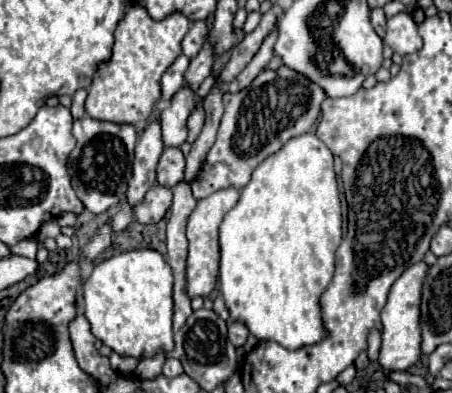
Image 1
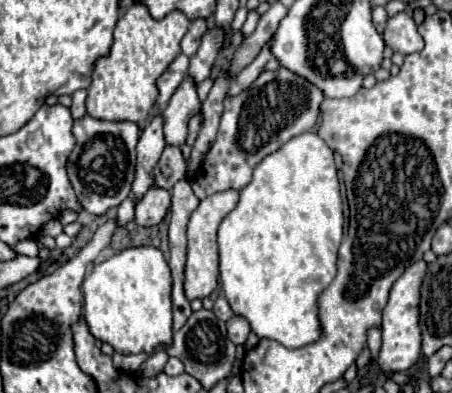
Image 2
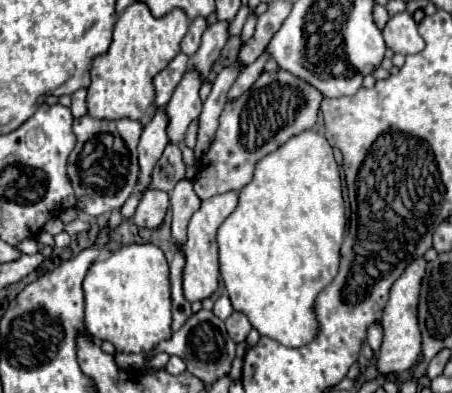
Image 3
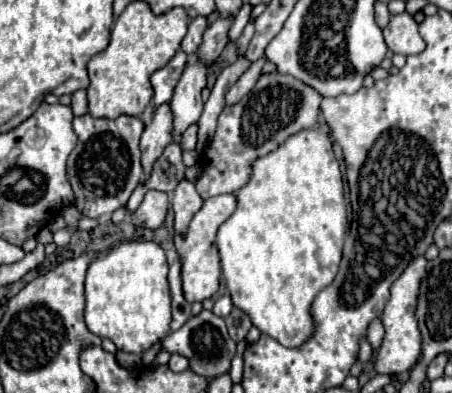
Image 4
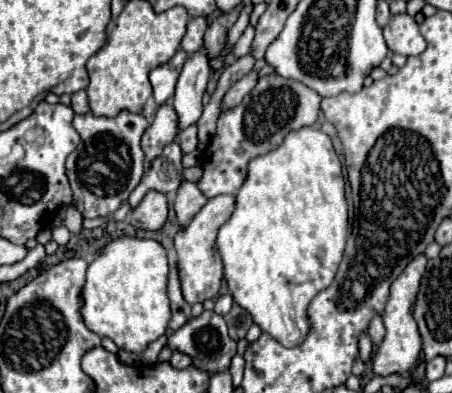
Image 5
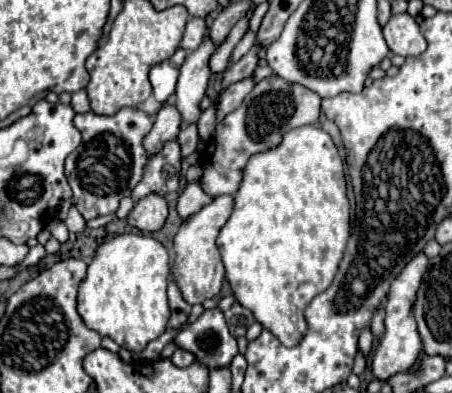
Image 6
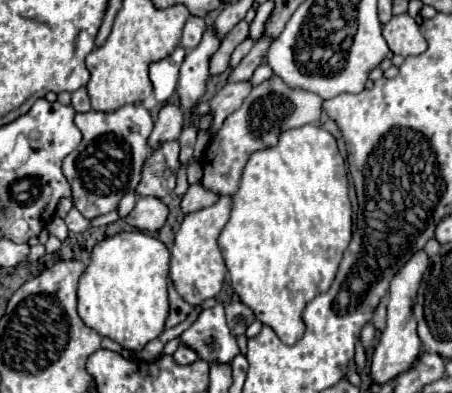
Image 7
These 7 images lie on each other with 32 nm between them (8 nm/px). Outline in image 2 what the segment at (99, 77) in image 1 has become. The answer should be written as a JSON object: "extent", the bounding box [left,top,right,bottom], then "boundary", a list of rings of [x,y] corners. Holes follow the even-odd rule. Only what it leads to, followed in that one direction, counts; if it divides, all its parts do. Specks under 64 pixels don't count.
{"extent":[86,2,190,122],"boundary":[[[134,2],[114,28],[114,42],[108,56],[94,64],[92,84],[88,88],[86,110],[98,120],[132,120],[142,122],[156,102],[156,78],[180,54],[180,40],[186,34],[190,20],[184,12],[174,10],[162,20],[154,20],[148,8]]]}

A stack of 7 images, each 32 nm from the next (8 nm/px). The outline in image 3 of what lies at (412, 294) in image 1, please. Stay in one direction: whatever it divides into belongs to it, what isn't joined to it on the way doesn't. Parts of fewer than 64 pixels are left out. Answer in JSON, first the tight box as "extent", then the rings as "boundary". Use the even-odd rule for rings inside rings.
{"extent":[376,258,426,374],"boundary":[[[416,258],[404,274],[392,284],[390,288],[390,300],[382,312],[382,328],[384,328],[384,342],[376,358],[376,366],[380,374],[402,374],[410,370],[420,356],[420,328],[416,334],[416,308],[418,308],[418,292],[420,292],[420,282],[426,270],[426,260]]]}

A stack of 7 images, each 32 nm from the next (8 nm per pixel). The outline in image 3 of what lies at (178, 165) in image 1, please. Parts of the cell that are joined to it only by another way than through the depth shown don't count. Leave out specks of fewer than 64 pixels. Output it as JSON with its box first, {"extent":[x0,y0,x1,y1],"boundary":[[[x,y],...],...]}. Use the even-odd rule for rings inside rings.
{"extent":[148,144,186,192],"boundary":[[[168,144],[162,158],[156,162],[156,168],[152,172],[152,180],[148,188],[172,192],[172,188],[184,178],[186,164],[182,162],[182,152],[178,144]]]}

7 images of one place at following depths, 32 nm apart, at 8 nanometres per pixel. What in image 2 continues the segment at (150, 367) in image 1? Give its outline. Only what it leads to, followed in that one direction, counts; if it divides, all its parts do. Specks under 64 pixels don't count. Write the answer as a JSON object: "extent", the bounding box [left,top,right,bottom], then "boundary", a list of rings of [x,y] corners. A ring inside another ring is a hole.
{"extent":[140,352,168,376],"boundary":[[[156,352],[156,354],[152,354],[152,356],[142,364],[140,372],[142,372],[144,376],[156,376],[156,372],[162,372],[162,368],[164,368],[166,362],[168,362],[168,354],[166,354],[166,352]]]}

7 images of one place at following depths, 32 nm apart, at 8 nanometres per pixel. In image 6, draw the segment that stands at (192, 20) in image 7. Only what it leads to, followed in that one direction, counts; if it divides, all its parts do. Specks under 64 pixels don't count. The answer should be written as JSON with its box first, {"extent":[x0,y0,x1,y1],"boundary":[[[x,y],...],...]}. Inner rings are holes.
{"extent":[180,18,206,52],"boundary":[[[190,18],[188,24],[186,24],[186,30],[184,30],[184,36],[182,36],[182,42],[180,46],[186,50],[186,52],[192,52],[200,46],[204,34],[206,34],[206,22],[204,18]]]}

